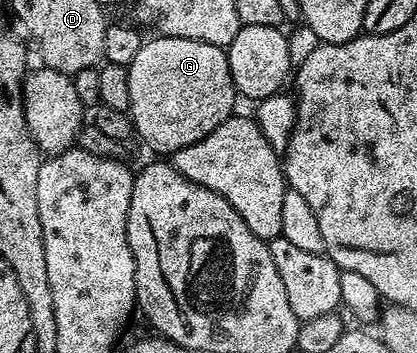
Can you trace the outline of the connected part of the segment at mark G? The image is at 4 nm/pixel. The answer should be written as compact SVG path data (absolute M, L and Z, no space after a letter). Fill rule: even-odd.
M160 34L146 39L142 43L139 54L129 65L129 81L131 82L131 102L128 115L133 116L133 128L141 135L141 140L149 148L157 152L172 154L183 150L183 146L191 146L215 126L219 126L228 116L234 115L239 95L232 82L231 67L228 65L226 49L211 46L207 42L199 42L191 38L175 38Z

